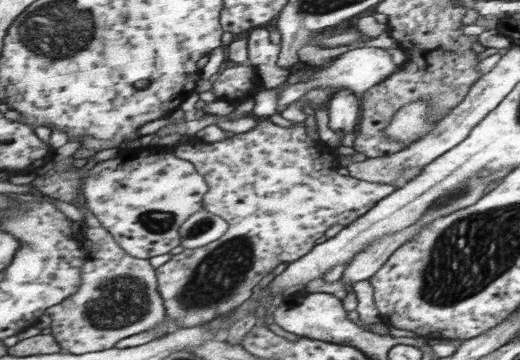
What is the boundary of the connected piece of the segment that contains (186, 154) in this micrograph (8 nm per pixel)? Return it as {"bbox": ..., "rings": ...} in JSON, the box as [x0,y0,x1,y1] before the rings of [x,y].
{"bbox":[158,119,400,330],"rings":[[[262,119],[248,132],[240,134],[235,133],[233,137],[227,137],[223,141],[211,143],[192,139],[185,144],[177,144],[171,149],[171,152],[173,152],[176,157],[182,157],[183,160],[191,161],[197,167],[198,171],[202,173],[209,183],[209,190],[206,192],[205,201],[203,202],[204,208],[210,213],[224,218],[228,224],[227,232],[225,232],[221,238],[199,248],[184,249],[181,253],[173,255],[169,261],[158,268],[159,292],[162,293],[163,300],[166,301],[167,317],[170,321],[175,321],[177,323],[179,330],[181,330],[181,327],[211,327],[209,324],[215,322],[215,320],[233,319],[238,308],[242,307],[244,303],[247,303],[247,300],[251,299],[251,288],[261,280],[261,276],[269,274],[271,268],[279,266],[282,262],[290,263],[305,256],[305,254],[316,245],[315,240],[321,238],[324,232],[327,232],[331,226],[335,226],[335,224],[341,224],[341,226],[351,224],[356,218],[363,216],[363,214],[370,211],[380,200],[383,200],[386,196],[389,196],[389,194],[395,192],[400,187],[400,183],[379,184],[378,182],[359,180],[357,177],[349,175],[343,176],[337,174],[337,172],[333,170],[333,168],[337,166],[333,152],[331,152],[329,148],[327,148],[327,152],[325,152],[325,146],[323,146],[321,142],[311,140],[311,136],[307,134],[307,126],[303,126],[303,123],[295,123],[295,126],[286,128],[269,120]]]}

